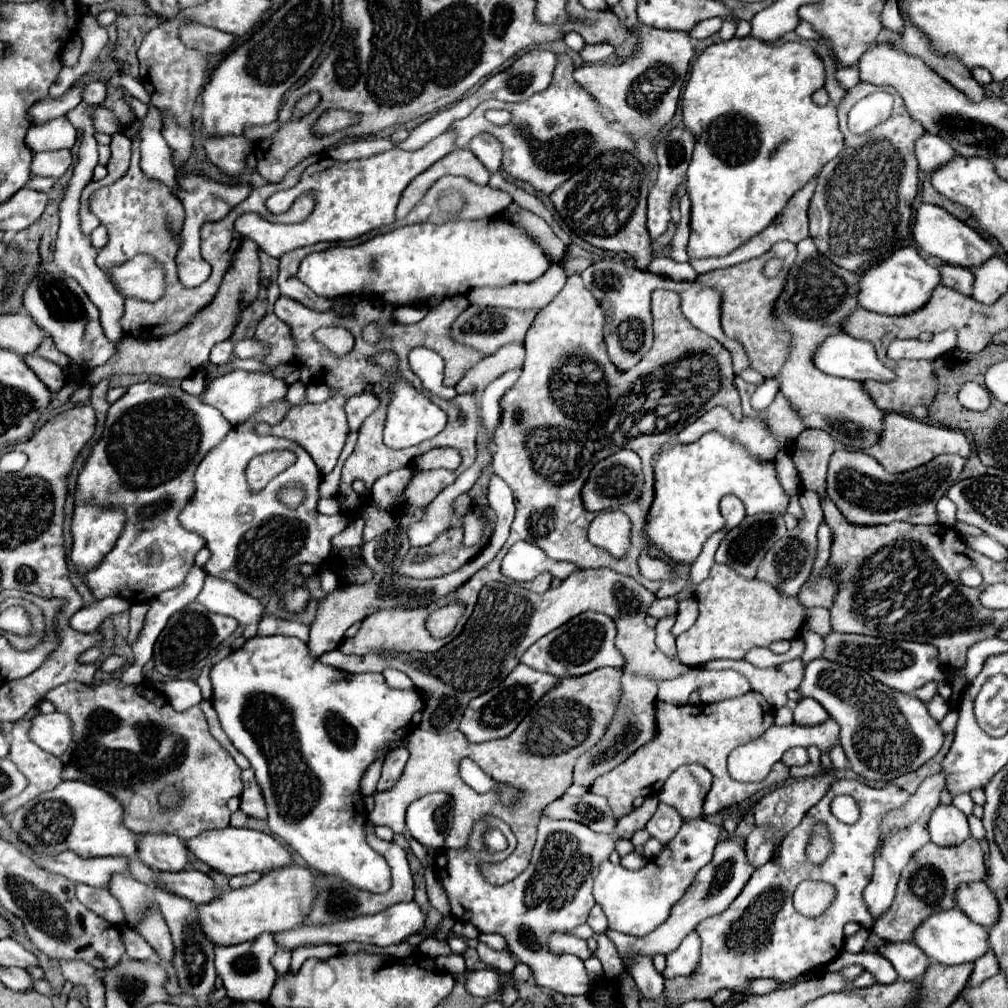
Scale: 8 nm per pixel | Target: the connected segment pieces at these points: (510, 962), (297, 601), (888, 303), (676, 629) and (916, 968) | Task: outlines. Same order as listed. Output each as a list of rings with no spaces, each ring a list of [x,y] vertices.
[[[482,942],[478,944],[476,950],[478,950],[480,960],[482,960],[486,966],[498,970],[498,972],[512,972],[514,966],[516,966],[516,960],[514,960],[514,956],[512,956],[508,950],[492,950],[490,946],[486,946],[486,944],[482,944]]]
[[[294,588],[284,596],[284,604],[288,610],[302,610],[306,602],[308,602],[308,590],[304,588]]]
[[[912,246],[896,250],[892,256],[888,256],[878,266],[872,266],[860,276],[860,306],[878,314],[886,316],[906,316],[910,312],[916,312],[924,308],[934,292],[934,288],[940,284],[940,270],[936,266],[930,266],[918,250]]]
[[[691,597],[681,601],[677,612],[676,622],[671,630],[674,637],[678,637],[696,622],[699,614],[697,600]]]
[[[884,944],[878,952],[892,962],[902,980],[920,980],[930,964],[916,944]]]

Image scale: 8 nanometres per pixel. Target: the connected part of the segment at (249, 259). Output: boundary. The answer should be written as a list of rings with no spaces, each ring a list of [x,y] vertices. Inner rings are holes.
[[[244,238],[240,248],[234,254],[234,262],[230,270],[226,272],[222,286],[214,300],[202,308],[184,328],[180,328],[174,334],[168,334],[164,338],[144,340],[144,338],[122,338],[118,340],[118,356],[110,360],[110,364],[104,364],[102,368],[96,368],[88,376],[88,384],[98,384],[102,378],[110,374],[148,374],[148,376],[160,376],[166,380],[182,380],[194,372],[198,372],[206,362],[208,354],[214,344],[224,342],[232,336],[240,312],[250,306],[260,290],[260,260],[258,260],[258,244],[254,240]]]

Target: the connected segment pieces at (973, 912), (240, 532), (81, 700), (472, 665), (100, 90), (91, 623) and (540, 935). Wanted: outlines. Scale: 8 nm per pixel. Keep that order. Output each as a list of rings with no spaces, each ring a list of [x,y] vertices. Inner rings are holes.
[[[984,882],[964,884],[956,892],[956,904],[970,920],[986,928],[994,926],[1000,918],[1000,906],[994,892]]]
[[[278,402],[272,406],[262,408],[262,412],[254,414],[244,424],[234,426],[226,440],[218,444],[218,448],[210,450],[210,454],[202,460],[196,470],[196,492],[194,500],[182,510],[182,526],[198,532],[206,540],[206,548],[210,548],[212,556],[204,566],[204,572],[222,580],[236,584],[242,592],[250,594],[252,598],[264,598],[270,588],[276,584],[278,576],[292,566],[298,564],[320,564],[330,554],[330,540],[338,532],[346,528],[344,518],[340,516],[324,516],[316,510],[320,500],[320,480],[322,474],[310,454],[300,448],[298,444],[276,438],[276,436],[260,436],[254,432],[258,422],[264,424],[278,424],[286,412],[292,408],[290,402]],[[276,448],[288,448],[296,454],[296,462],[290,470],[284,470],[276,478],[268,482],[262,492],[252,492],[248,482],[244,480],[244,470],[248,462],[256,454],[264,454]],[[288,482],[300,482],[306,488],[306,500],[296,510],[288,510],[284,504],[278,502],[278,492]],[[200,484],[206,484],[204,488]]]
[[[120,678],[98,686],[68,682],[50,690],[46,694],[46,700],[50,700],[58,712],[66,712],[74,722],[74,742],[62,756],[62,780],[82,780],[110,792],[112,796],[118,796],[124,806],[124,824],[132,832],[176,834],[182,840],[188,840],[206,830],[228,826],[230,810],[226,802],[232,796],[242,794],[242,770],[236,766],[234,758],[220,746],[220,742],[214,740],[214,736],[208,732],[208,724],[200,706],[176,712],[160,690],[148,684],[130,686],[120,682]],[[166,784],[182,784],[182,788],[186,788],[186,800],[182,800],[182,808],[170,808],[170,812],[162,812],[162,808],[158,808],[158,792],[162,792]]]
[[[596,568],[596,570],[578,570],[570,574],[558,588],[550,588],[544,594],[534,594],[518,584],[510,582],[494,582],[486,584],[480,590],[478,604],[466,624],[466,628],[452,640],[450,644],[442,646],[438,652],[410,652],[398,656],[382,656],[382,654],[368,653],[364,656],[347,655],[338,648],[324,653],[318,658],[320,662],[350,674],[366,672],[380,673],[384,668],[398,668],[402,670],[418,690],[430,692],[426,702],[426,712],[422,716],[420,728],[430,732],[454,732],[460,724],[462,712],[466,710],[468,702],[484,690],[498,686],[520,662],[520,656],[542,636],[556,630],[558,626],[566,624],[574,616],[586,610],[602,612],[616,622],[618,636],[616,644],[618,650],[626,656],[624,676],[622,676],[622,702],[620,708],[598,746],[590,752],[582,754],[574,768],[574,784],[590,788],[592,782],[624,762],[630,754],[650,742],[656,732],[656,692],[658,682],[672,680],[684,674],[684,664],[670,660],[664,652],[660,652],[654,644],[654,628],[644,624],[646,612],[652,606],[656,596],[640,586],[634,578],[618,574],[610,568]]]
[[[92,80],[92,82],[84,88],[82,98],[84,98],[84,102],[88,102],[88,104],[102,104],[102,100],[106,98],[106,86],[104,86],[104,82]]]
[[[116,596],[106,598],[100,602],[92,602],[92,604],[84,606],[82,610],[78,610],[76,616],[72,616],[70,624],[78,632],[96,632],[106,618],[126,612],[128,608],[130,608],[130,602],[126,602],[122,598],[116,598]]]
[[[648,796],[644,806],[624,816],[610,834],[592,832],[574,820],[546,820],[546,816],[542,816],[530,866],[504,886],[492,886],[484,876],[480,876],[482,872],[480,866],[476,866],[476,858],[468,856],[468,850],[462,848],[440,850],[436,854],[434,870],[448,894],[456,920],[466,920],[484,934],[502,934],[510,946],[510,952],[514,952],[520,962],[532,968],[538,986],[546,986],[564,996],[588,994],[594,986],[586,974],[584,962],[570,954],[550,954],[546,950],[546,938],[554,932],[570,932],[586,922],[588,912],[594,906],[592,882],[596,870],[614,852],[616,840],[630,838],[636,830],[646,826],[650,816],[656,812],[656,806],[658,798]],[[568,876],[572,876],[572,880],[568,880]]]

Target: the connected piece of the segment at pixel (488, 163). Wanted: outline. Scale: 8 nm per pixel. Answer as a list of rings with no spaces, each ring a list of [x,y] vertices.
[[[490,134],[476,136],[470,142],[470,150],[490,172],[498,172],[502,168],[502,144],[494,136]]]

